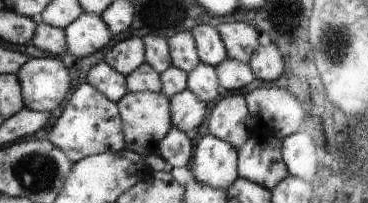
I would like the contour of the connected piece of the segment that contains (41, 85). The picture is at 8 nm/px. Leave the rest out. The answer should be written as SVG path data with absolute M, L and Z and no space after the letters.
M28 57L18 74L23 85L24 108L34 111L53 110L65 100L71 84L69 70L55 58Z

